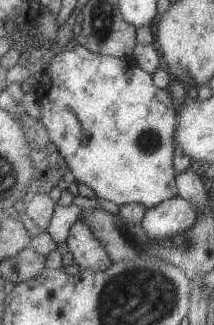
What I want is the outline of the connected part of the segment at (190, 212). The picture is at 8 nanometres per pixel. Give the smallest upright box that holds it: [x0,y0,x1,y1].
[140,194,197,239]

